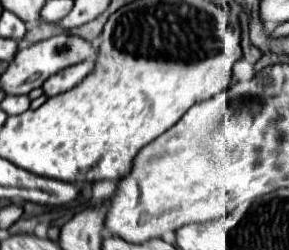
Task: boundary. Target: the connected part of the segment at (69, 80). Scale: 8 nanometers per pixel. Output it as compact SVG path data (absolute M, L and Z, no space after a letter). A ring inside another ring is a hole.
M81 62L81 64L69 66L53 76L49 76L49 80L45 80L45 84L43 84L43 92L47 96L57 96L61 92L67 92L73 86L77 86L91 70L93 70L93 62Z

